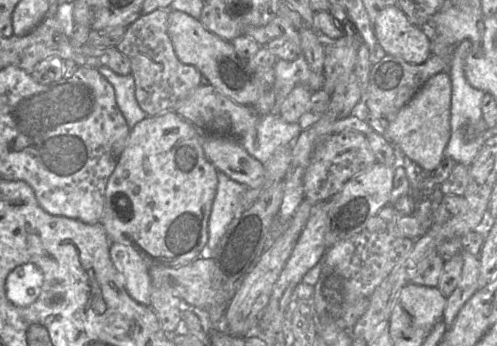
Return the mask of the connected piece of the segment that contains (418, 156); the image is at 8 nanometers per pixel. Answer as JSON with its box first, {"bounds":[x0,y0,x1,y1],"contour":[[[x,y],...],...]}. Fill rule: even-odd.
{"bounds":[382,73,452,173],"contour":[[[449,73],[432,76],[391,120],[387,120],[382,134],[403,156],[426,173],[435,171],[445,158],[445,149],[452,133],[451,95]]]}

